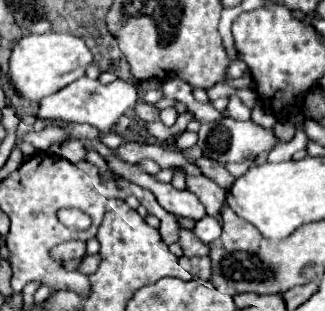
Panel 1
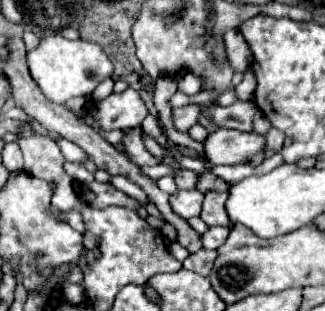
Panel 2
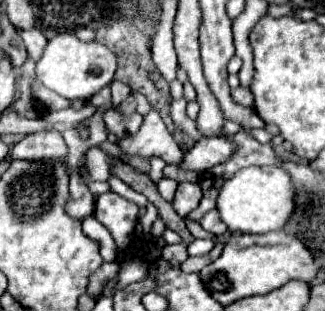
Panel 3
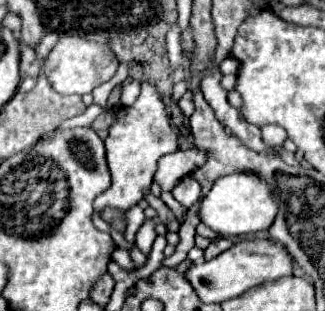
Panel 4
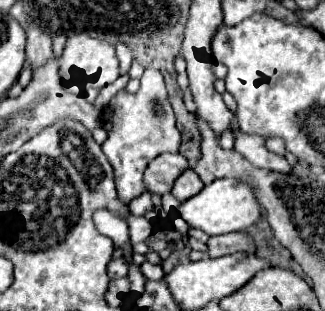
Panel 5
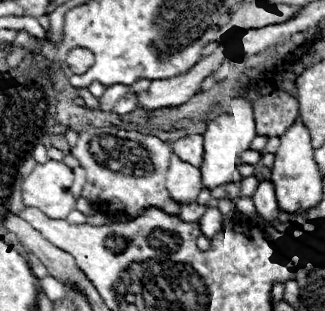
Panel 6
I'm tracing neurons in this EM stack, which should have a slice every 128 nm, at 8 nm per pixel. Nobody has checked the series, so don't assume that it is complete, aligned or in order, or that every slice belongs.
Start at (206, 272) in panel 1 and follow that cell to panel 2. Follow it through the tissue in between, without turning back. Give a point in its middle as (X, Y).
(201, 263)

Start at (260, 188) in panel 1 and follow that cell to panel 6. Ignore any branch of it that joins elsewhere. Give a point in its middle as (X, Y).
(229, 142)

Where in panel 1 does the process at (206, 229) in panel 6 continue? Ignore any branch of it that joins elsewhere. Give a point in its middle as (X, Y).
(43, 185)

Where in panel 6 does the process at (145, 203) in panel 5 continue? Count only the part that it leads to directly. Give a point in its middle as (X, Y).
(187, 212)

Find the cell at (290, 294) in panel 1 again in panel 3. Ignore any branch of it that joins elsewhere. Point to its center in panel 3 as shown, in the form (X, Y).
(324, 297)

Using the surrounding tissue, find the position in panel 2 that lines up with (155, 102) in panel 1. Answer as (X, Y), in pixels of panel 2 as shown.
(164, 107)

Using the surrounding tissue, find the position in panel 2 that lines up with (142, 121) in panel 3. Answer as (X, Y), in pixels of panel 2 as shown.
(142, 121)

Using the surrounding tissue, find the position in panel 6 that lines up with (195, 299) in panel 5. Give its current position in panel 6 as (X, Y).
(308, 172)

